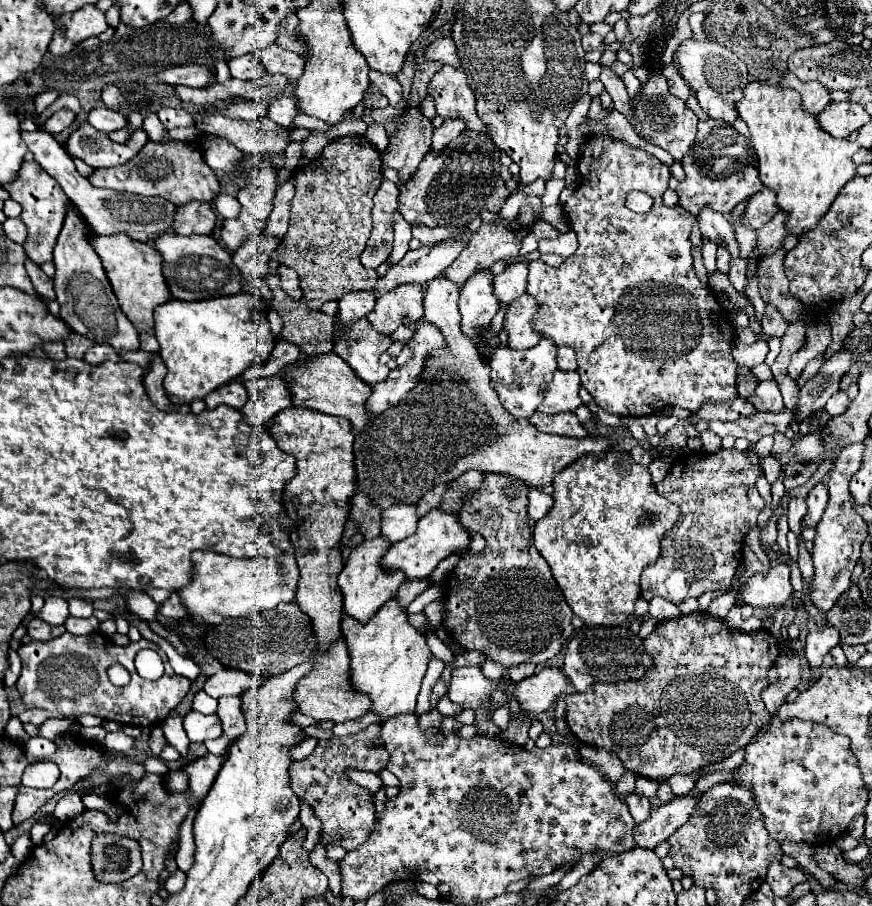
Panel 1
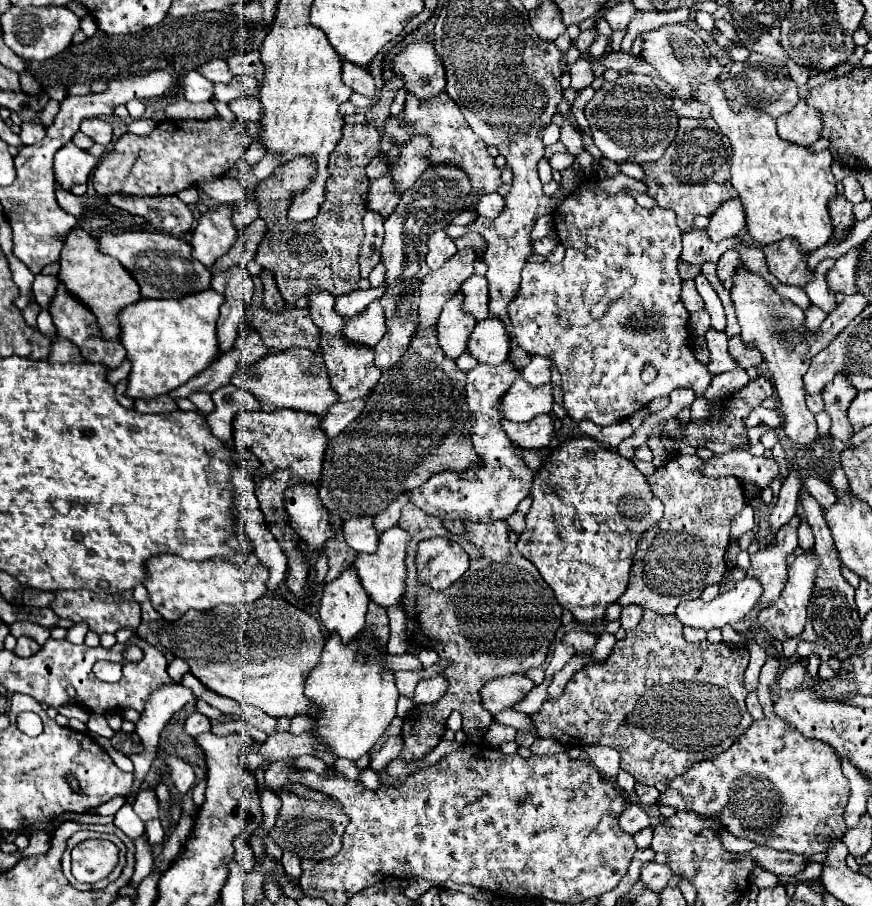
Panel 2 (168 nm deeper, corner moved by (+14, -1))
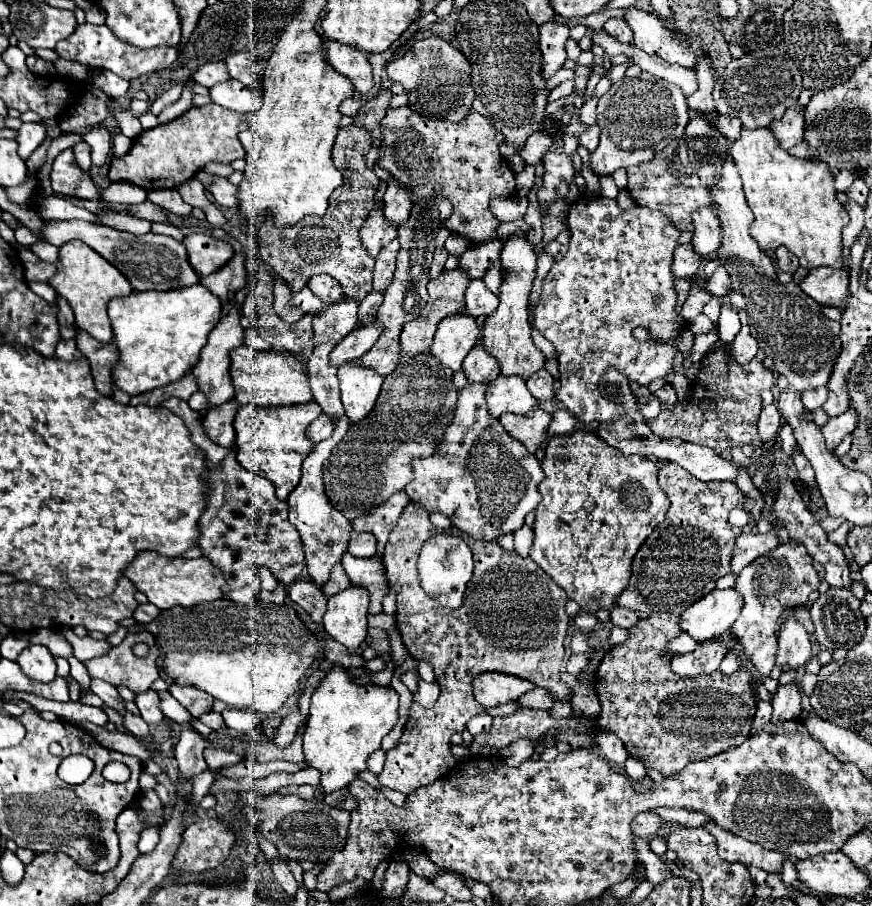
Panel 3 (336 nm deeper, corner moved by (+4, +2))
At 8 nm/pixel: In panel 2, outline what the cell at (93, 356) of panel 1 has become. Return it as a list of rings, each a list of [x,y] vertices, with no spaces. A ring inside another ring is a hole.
[[[58,338],[54,344],[52,344],[52,350],[50,350],[50,356],[48,356],[50,362],[60,362],[60,364],[66,364],[66,362],[82,362],[84,356],[80,354],[80,348],[64,338]]]

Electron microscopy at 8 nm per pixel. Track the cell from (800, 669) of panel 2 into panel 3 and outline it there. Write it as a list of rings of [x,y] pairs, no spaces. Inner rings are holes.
[[[796,683],[790,685],[780,685],[778,691],[772,697],[772,723],[784,723],[792,721],[802,713],[800,705],[800,689]]]

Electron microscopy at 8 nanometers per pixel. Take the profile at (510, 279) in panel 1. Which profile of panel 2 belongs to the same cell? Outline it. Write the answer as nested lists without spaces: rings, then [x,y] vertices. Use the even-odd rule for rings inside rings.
[[[472,276],[462,284],[462,292],[466,296],[464,300],[464,312],[470,312],[476,316],[476,320],[488,318],[490,308],[488,308],[488,280],[482,276]]]

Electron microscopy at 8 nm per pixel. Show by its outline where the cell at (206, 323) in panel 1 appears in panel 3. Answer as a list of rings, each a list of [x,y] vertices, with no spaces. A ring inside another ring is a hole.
[[[204,285],[172,291],[132,291],[108,303],[108,317],[120,359],[114,365],[114,383],[128,395],[140,395],[184,377],[196,363],[208,333],[220,321],[220,299]]]

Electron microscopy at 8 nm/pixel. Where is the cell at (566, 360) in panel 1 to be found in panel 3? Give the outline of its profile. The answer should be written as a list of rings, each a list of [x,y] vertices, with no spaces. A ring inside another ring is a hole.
[[[540,369],[526,381],[528,391],[538,399],[538,401],[550,401],[554,397],[554,379],[546,369]]]

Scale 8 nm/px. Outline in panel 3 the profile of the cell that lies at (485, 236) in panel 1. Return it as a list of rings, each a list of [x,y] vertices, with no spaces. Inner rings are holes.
[[[454,269],[454,271],[444,271],[440,273],[440,277],[432,279],[427,284],[429,293],[428,303],[426,307],[420,311],[420,315],[406,323],[402,333],[400,333],[400,345],[402,345],[402,355],[404,357],[414,357],[420,353],[426,353],[430,349],[430,341],[438,329],[438,323],[450,315],[458,315],[464,313],[465,310],[465,297],[464,293],[470,283],[468,275],[462,269]]]

